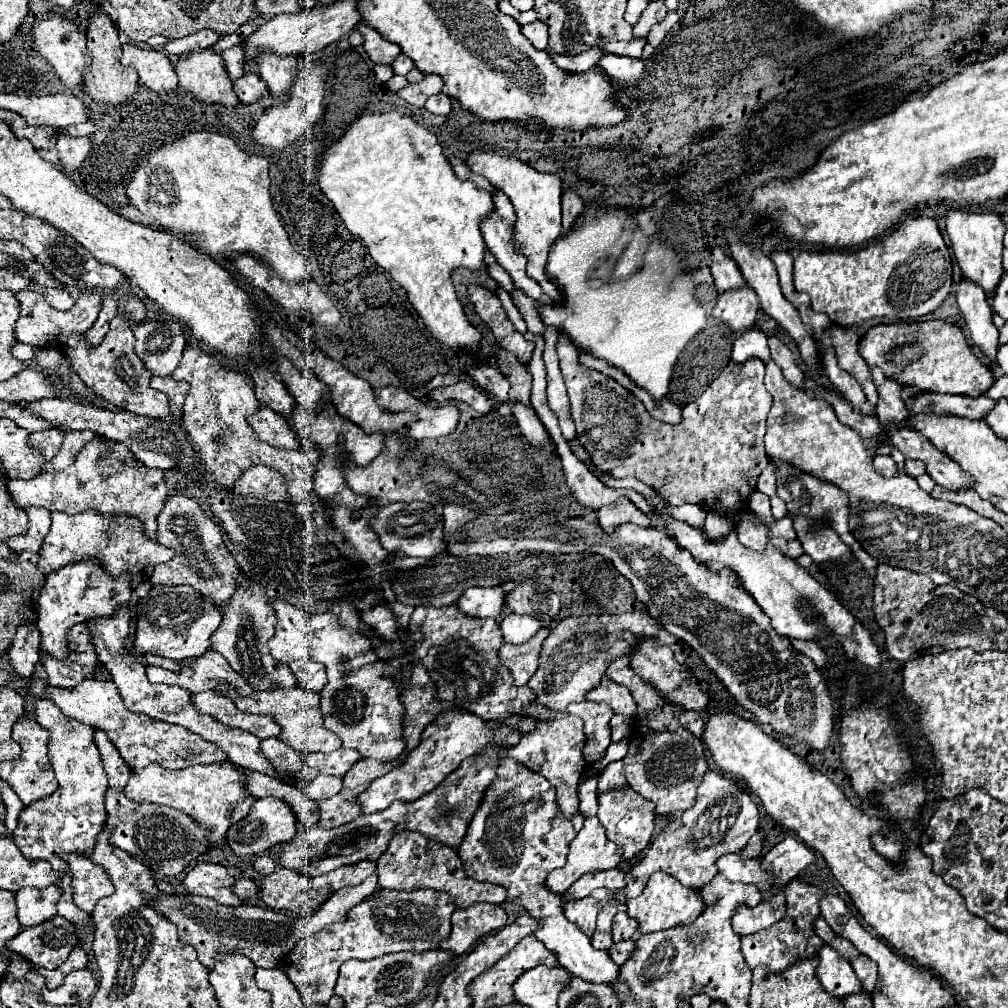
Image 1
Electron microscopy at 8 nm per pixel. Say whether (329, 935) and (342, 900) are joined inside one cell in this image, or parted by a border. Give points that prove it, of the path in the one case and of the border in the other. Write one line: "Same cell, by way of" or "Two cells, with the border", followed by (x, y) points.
Two cells, with the border (302, 939), (322, 930), (328, 924), (345, 920), (345, 915), (352, 906), (356, 906), (364, 898), (370, 896)

